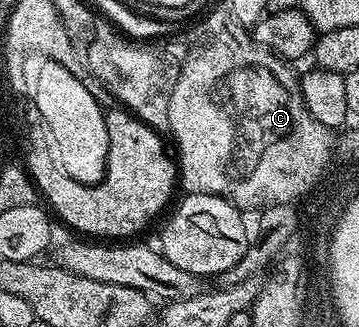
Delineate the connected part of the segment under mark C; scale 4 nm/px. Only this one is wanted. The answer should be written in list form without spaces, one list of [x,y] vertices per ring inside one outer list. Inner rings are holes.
[[[223,30],[223,34],[215,34],[215,38],[203,38],[203,46],[199,46],[199,50],[195,50],[195,54],[185,54],[182,61],[179,66],[179,75],[173,84],[173,96],[169,96],[169,134],[175,137],[175,146],[179,149],[177,178],[182,189],[184,186],[184,191],[187,194],[221,195],[222,198],[230,200],[244,211],[255,210],[254,212],[259,212],[266,207],[276,206],[282,202],[298,203],[308,193],[308,183],[318,183],[324,177],[322,174],[325,174],[328,169],[328,166],[323,162],[323,150],[327,150],[327,146],[335,150],[337,146],[337,142],[327,142],[327,134],[323,134],[323,128],[326,125],[319,124],[317,120],[313,120],[313,116],[309,116],[309,108],[305,108],[305,100],[301,96],[301,88],[299,87],[300,75],[294,74],[287,67],[290,65],[278,54],[273,54],[265,47],[260,46],[251,34],[243,38],[243,30],[235,30],[235,34],[227,34],[227,30]],[[209,154],[217,154],[217,160],[207,160]],[[221,158],[225,158],[225,162],[247,162],[247,164],[243,164],[241,168],[231,164],[231,166],[223,168],[223,172],[221,172]]]

